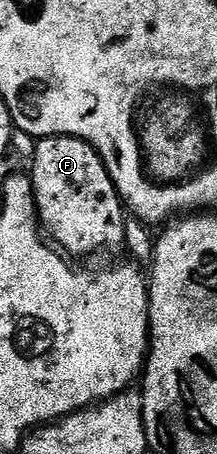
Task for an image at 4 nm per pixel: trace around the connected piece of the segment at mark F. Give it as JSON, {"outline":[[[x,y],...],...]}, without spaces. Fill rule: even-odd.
{"outline":[[[73,136],[39,138],[33,145],[34,163],[28,169],[28,177],[34,186],[40,226],[49,241],[78,258],[101,250],[121,251],[126,244],[128,214],[96,148]]]}

